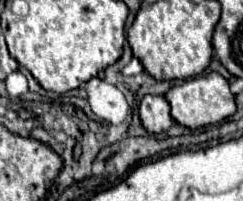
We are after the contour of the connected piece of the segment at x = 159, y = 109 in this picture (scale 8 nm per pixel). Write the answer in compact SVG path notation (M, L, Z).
M146 95L140 101L140 119L150 133L162 133L174 123L170 103L162 95Z

